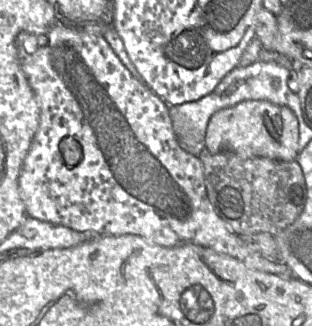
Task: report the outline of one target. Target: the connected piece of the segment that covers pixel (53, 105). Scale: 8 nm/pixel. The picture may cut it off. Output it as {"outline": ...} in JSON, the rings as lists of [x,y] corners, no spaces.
{"outline":[[[55,25],[42,34],[22,32],[16,38],[21,66],[35,94],[40,112],[39,127],[32,139],[19,175],[19,192],[27,216],[87,233],[137,235],[150,243],[167,248],[182,243],[192,243],[233,257],[250,269],[274,274],[283,279],[294,278],[292,270],[286,264],[272,262],[264,257],[231,230],[217,215],[207,194],[202,163],[197,156],[188,153],[180,145],[172,127],[169,105],[125,67],[104,37],[104,30]]]}

